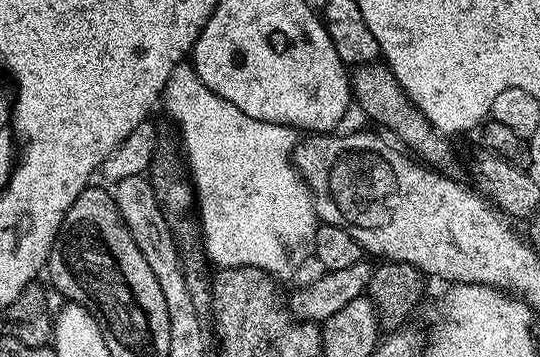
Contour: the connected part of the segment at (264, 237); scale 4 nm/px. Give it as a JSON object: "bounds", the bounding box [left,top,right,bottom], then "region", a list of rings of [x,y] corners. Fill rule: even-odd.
{"bounds":[163,62,319,278],"region":[[[189,62],[171,70],[163,98],[183,98],[197,114],[201,114],[176,116],[172,123],[181,131],[181,144],[185,147],[185,160],[189,163],[187,176],[195,193],[199,240],[205,243],[204,255],[221,268],[261,268],[274,278],[291,275],[305,259],[313,256],[319,223],[317,211],[313,208],[313,195],[295,167],[298,133],[286,124],[272,124],[243,114],[239,106],[231,106],[231,102],[203,86],[199,74]]]}

